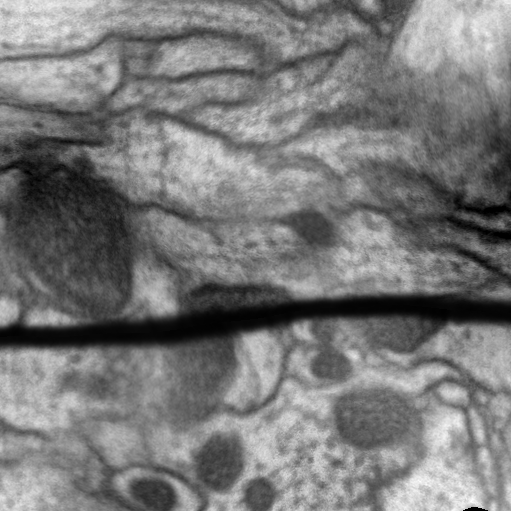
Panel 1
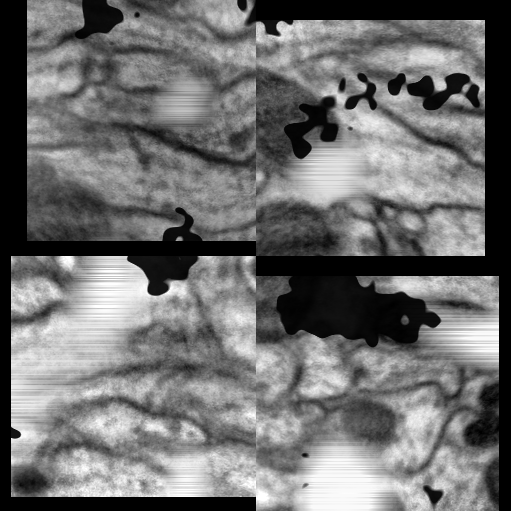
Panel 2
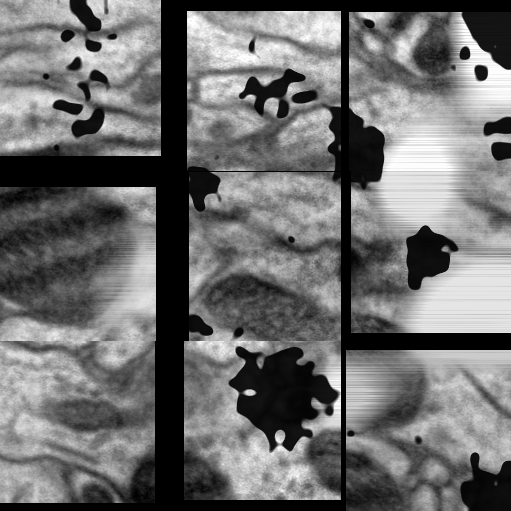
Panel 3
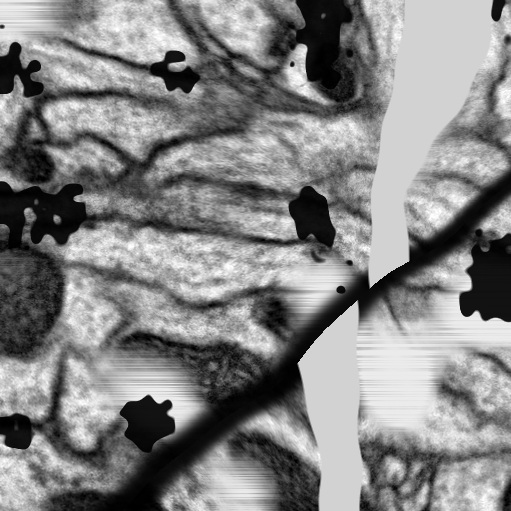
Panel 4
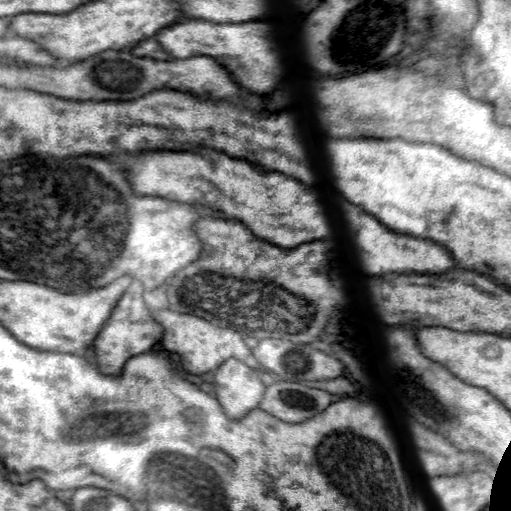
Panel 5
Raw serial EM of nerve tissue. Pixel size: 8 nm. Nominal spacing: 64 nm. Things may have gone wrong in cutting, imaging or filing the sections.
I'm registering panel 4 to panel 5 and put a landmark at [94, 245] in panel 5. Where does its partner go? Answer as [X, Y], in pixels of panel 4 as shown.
[34, 302]

